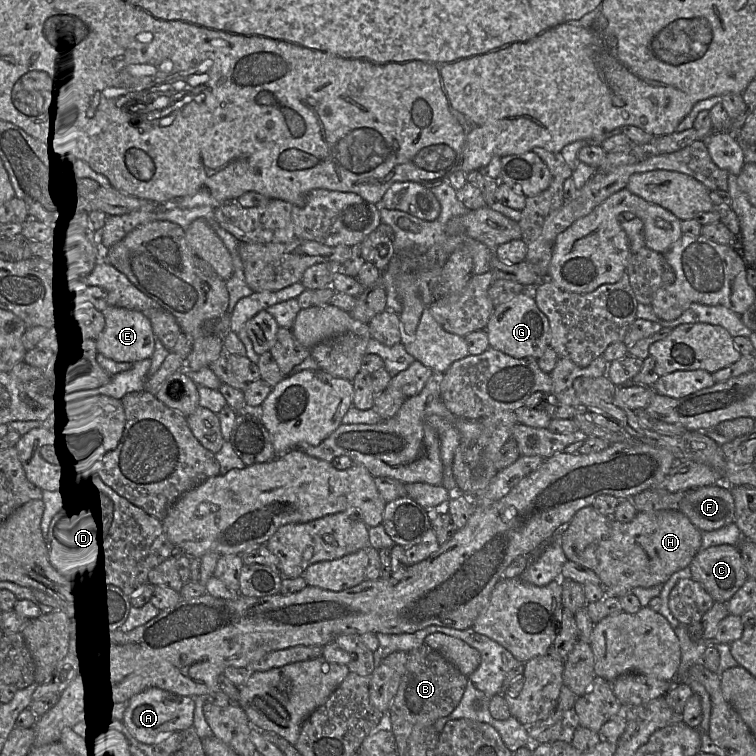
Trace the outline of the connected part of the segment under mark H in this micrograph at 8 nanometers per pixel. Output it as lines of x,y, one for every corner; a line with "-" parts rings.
586,506
569,521
560,545
569,561
596,573
605,595
620,598
636,587
663,585
673,573
689,567
701,538
701,531
677,510
637,512
630,522
620,523

